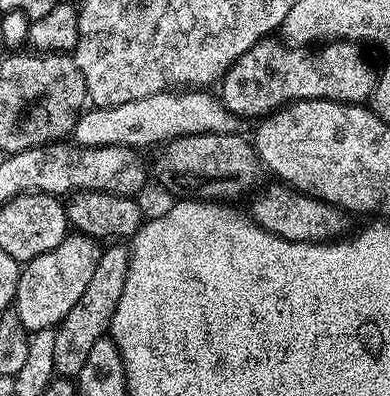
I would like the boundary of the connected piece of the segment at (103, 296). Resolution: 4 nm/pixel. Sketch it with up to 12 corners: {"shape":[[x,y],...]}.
{"shape":[[111,243],[55,329],[53,367],[75,379],[108,332],[129,265]]}

